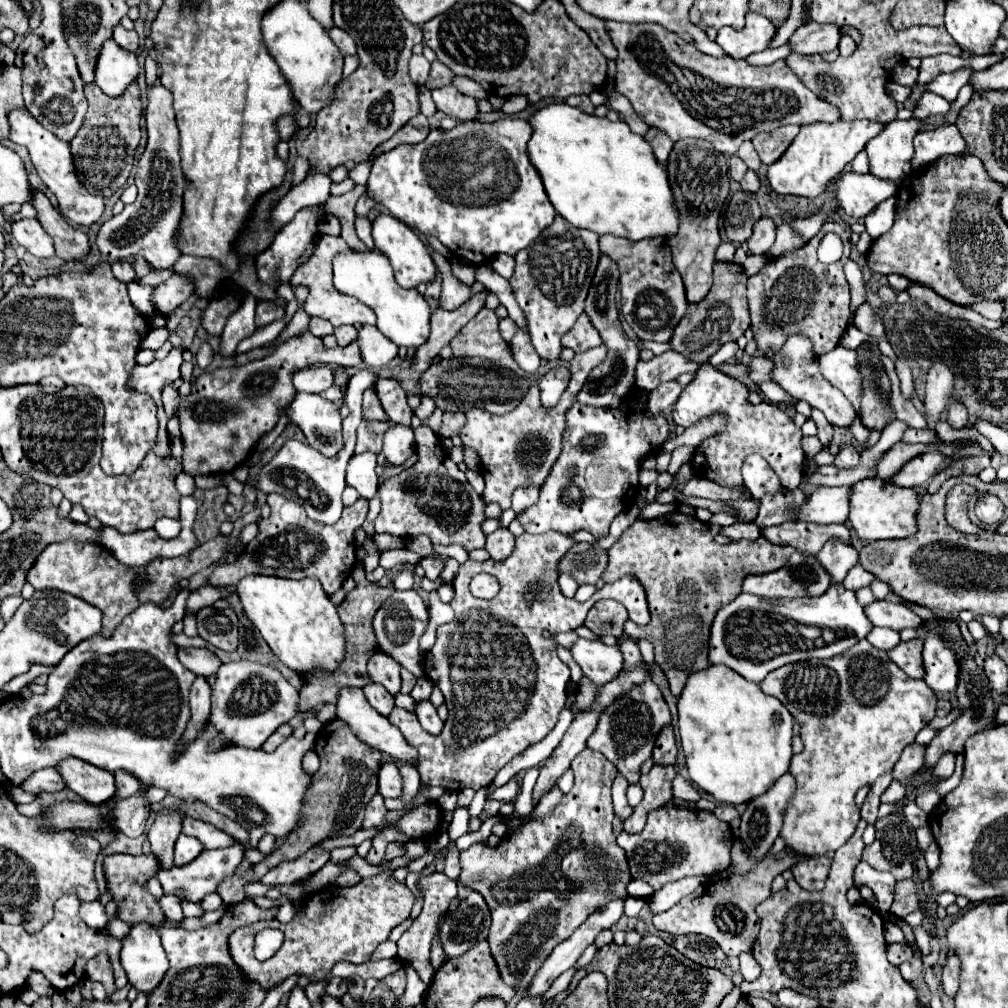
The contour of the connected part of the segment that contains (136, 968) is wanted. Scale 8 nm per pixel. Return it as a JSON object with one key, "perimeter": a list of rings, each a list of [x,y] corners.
{"perimeter":[[[150,924],[130,926],[130,934],[122,938],[122,966],[138,992],[152,992],[168,970],[168,958],[162,948],[158,930]]]}

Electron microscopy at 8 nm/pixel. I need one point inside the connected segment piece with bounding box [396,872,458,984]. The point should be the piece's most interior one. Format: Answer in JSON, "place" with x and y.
{"place":[414,947]}

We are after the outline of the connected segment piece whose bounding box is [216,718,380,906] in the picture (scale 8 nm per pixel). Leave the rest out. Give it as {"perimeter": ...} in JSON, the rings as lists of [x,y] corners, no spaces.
{"perimeter":[[[332,720],[328,722],[322,732],[316,736],[314,752],[320,758],[320,768],[312,776],[312,784],[308,786],[308,792],[304,794],[304,808],[300,816],[300,824],[288,840],[274,850],[264,862],[254,866],[254,872],[240,878],[240,876],[230,876],[218,886],[220,898],[226,902],[226,906],[242,902],[244,898],[244,884],[246,882],[256,882],[264,872],[270,868],[278,866],[282,860],[292,860],[302,856],[306,850],[310,850],[314,844],[318,844],[324,838],[334,838],[334,836],[352,836],[362,828],[362,818],[364,818],[364,808],[370,802],[370,798],[378,792],[378,766],[380,766],[380,752],[376,748],[368,748],[368,744],[362,744],[350,728],[342,720]]]}

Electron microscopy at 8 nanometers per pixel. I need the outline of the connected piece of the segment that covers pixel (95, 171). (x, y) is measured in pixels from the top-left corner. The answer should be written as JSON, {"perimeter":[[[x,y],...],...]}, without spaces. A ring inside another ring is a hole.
{"perimeter":[[[132,82],[122,96],[110,98],[106,96],[96,84],[84,86],[88,98],[88,112],[84,116],[84,124],[80,132],[70,142],[74,168],[80,184],[88,188],[88,192],[96,192],[98,196],[110,198],[120,188],[126,186],[130,176],[134,154],[140,144],[140,118],[142,118],[142,104],[140,104],[140,90],[138,84]]]}

